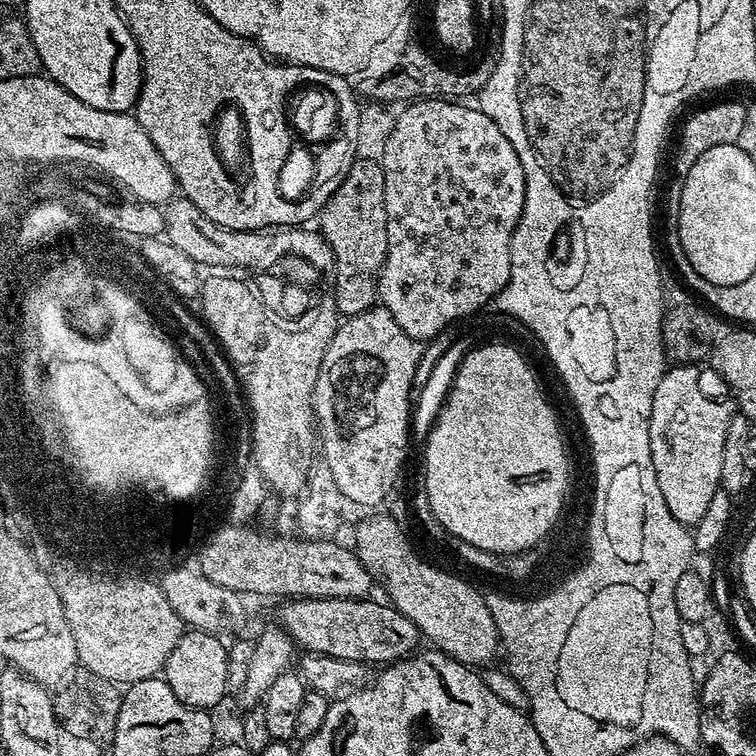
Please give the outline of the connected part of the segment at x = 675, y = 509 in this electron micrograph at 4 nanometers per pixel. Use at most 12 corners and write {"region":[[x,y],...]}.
{"region":[[699,367],[654,390],[650,458],[678,522],[694,526],[721,491],[734,408]]}

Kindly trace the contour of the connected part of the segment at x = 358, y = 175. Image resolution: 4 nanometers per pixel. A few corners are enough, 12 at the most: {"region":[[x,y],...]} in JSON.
{"region":[[357,158],[318,215],[341,317],[377,303],[384,168]]}

